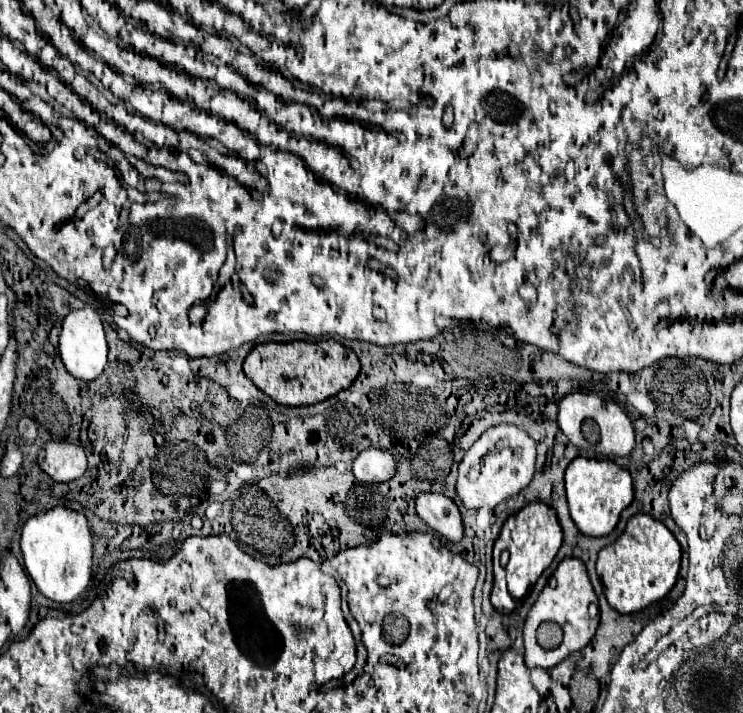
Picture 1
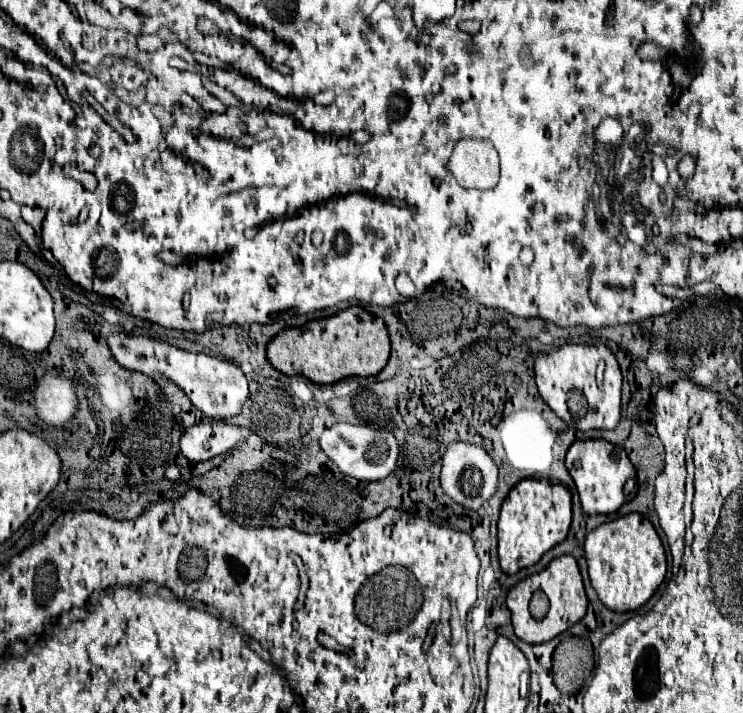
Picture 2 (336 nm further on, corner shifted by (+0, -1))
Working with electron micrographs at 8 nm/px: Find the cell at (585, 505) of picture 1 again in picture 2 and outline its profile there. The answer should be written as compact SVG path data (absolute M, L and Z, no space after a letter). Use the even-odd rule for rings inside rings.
M604 439L574 441L566 455L566 467L578 487L582 509L588 515L614 513L620 509L620 505L632 501L636 495L636 469L620 445Z

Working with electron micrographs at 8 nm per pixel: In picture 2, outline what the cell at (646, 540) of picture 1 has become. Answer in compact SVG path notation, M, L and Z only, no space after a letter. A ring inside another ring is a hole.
M628 513L616 521L602 523L594 531L586 535L584 541L584 551L586 551L586 561L588 561L588 575L594 591L598 593L598 599L612 611L632 611L644 605L656 587L664 581L666 575L666 553L662 547L662 541L654 529L654 525L642 517L640 513Z

